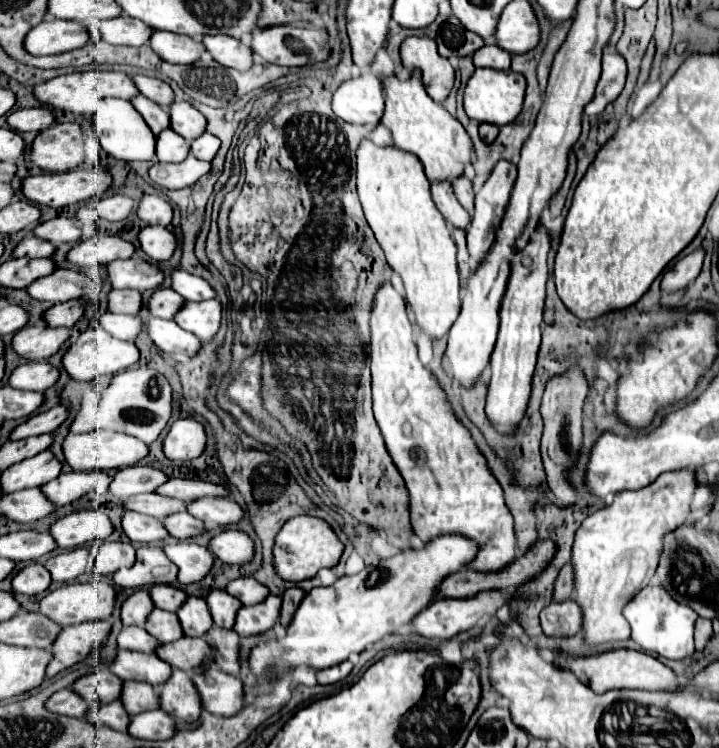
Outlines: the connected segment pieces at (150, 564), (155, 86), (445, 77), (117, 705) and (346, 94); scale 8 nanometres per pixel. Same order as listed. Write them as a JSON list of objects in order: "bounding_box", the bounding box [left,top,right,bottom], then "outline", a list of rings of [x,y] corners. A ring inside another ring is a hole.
[{"bounding_box":[114,546,178,588],"outline":[[[140,546],[136,550],[136,564],[114,574],[114,582],[122,588],[146,588],[154,584],[176,584],[178,568],[166,560],[160,546]]]},{"bounding_box":[134,76,174,108],"outline":[[[134,76],[134,82],[136,82],[142,96],[154,100],[162,108],[168,108],[174,102],[174,92],[164,80],[150,78],[150,76]]]},{"bounding_box":[402,38,454,104],"outline":[[[408,38],[402,48],[402,62],[408,76],[414,70],[422,72],[422,86],[426,86],[428,96],[442,104],[454,86],[454,68],[436,50],[436,42],[430,38]]]},{"bounding_box":[88,702,130,732],"outline":[[[110,702],[110,704],[102,704],[98,708],[92,708],[88,712],[88,720],[94,724],[106,724],[120,732],[126,732],[128,724],[130,724],[130,716],[126,714],[126,708],[122,706],[122,702]]]},{"bounding_box":[332,72,384,126],"outline":[[[372,72],[356,80],[344,82],[332,98],[332,110],[336,116],[350,124],[372,124],[376,126],[384,110],[382,80]]]}]

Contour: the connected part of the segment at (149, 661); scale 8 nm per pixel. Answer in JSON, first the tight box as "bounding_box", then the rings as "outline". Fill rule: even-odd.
{"bounding_box":[110,650,172,686],"outline":[[[120,650],[110,670],[122,680],[140,680],[152,686],[160,686],[166,682],[166,678],[170,678],[172,666],[162,662],[156,654]]]}

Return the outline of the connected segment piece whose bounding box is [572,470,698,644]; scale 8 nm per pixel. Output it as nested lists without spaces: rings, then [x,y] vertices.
[[[696,470],[666,472],[642,490],[614,494],[610,506],[596,510],[582,522],[572,548],[576,574],[572,598],[584,612],[582,628],[590,644],[630,638],[630,626],[622,616],[622,608],[638,590],[648,586],[658,566],[658,554],[662,554],[662,538],[688,520],[696,488]]]

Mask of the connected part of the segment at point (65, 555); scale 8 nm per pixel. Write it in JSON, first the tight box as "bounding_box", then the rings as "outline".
{"bounding_box":[44,546,90,584],"outline":[[[86,546],[74,548],[74,550],[66,550],[66,552],[62,550],[62,552],[56,552],[54,556],[50,556],[44,562],[44,566],[52,574],[54,582],[68,584],[70,580],[76,580],[80,574],[86,572],[88,554],[90,554],[90,550]]]}

